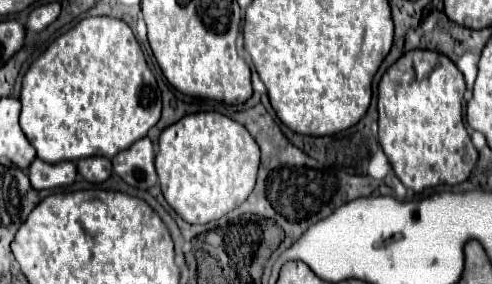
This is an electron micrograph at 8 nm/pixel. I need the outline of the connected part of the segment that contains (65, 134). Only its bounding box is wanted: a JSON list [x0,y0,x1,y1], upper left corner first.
[20,16,162,164]

